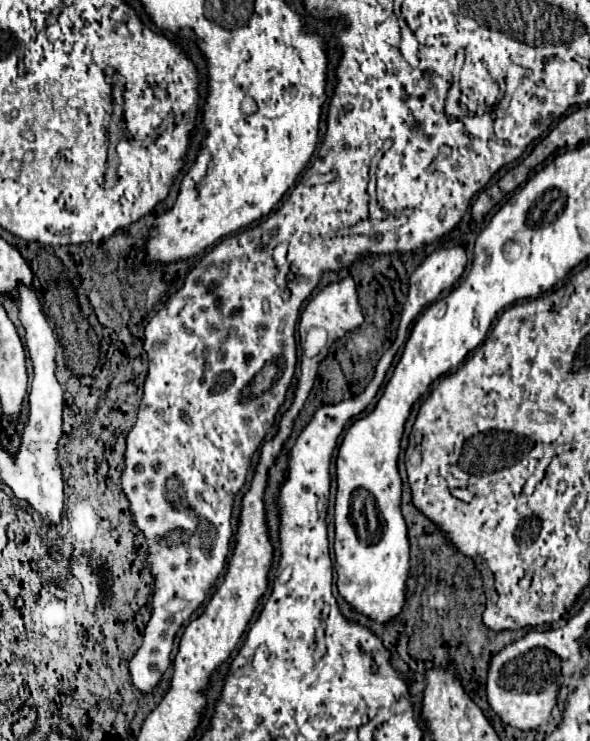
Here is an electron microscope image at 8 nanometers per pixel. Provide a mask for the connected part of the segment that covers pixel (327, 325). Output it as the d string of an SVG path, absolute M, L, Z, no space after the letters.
M347 276L341 282L325 286L309 300L301 316L299 334L305 338L311 328L325 328L329 342L335 342L361 324L363 314L357 300L357 288L353 278Z

